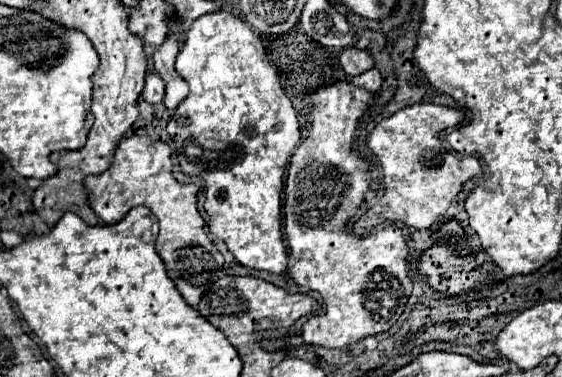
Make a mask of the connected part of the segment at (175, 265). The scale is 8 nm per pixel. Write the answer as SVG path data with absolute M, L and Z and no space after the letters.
M126 137L120 141L118 149L116 149L116 157L112 161L112 165L100 173L100 175L88 175L84 179L84 187L88 191L88 205L92 207L92 211L104 221L104 223L116 223L128 209L136 207L136 205L144 205L148 207L158 223L160 223L160 233L158 233L158 255L166 265L168 277L174 281L176 289L180 291L180 295L186 299L188 305L196 307L202 293L208 289L208 285L212 281L216 281L218 277L222 277L222 265L224 265L224 257L222 253L214 247L214 243L210 241L208 233L204 231L204 219L198 213L198 187L194 183L178 183L172 175L172 149L168 147L168 143L162 141L154 141L148 137L148 141L140 141L140 137Z

